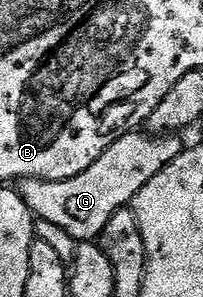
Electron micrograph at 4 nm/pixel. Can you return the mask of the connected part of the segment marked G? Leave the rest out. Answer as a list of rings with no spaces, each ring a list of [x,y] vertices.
[[[129,133],[123,135],[114,145],[110,145],[90,169],[62,181],[45,179],[21,179],[18,190],[26,205],[37,220],[45,219],[58,229],[66,229],[70,237],[78,241],[95,240],[106,229],[106,221],[114,217],[116,211],[129,206],[142,190],[174,157],[185,149],[185,140],[176,135],[154,135],[151,133]]]

